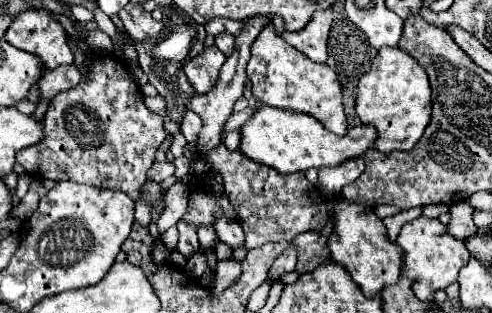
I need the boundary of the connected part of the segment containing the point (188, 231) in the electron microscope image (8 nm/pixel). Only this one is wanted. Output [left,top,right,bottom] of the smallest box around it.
[178,221,200,257]

